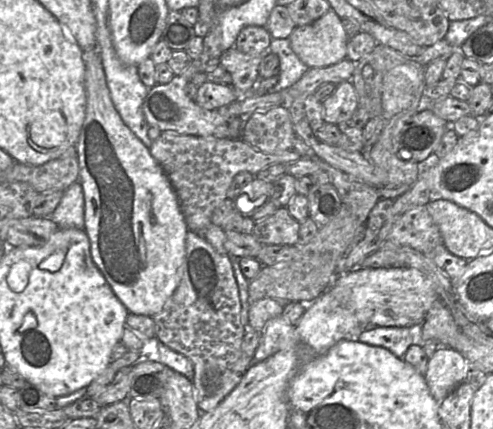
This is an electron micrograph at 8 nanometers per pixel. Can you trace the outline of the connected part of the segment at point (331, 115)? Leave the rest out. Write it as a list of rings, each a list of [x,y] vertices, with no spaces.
[[[351,81],[336,85],[334,92],[322,102],[325,122],[339,124],[348,122],[359,107],[357,94]]]

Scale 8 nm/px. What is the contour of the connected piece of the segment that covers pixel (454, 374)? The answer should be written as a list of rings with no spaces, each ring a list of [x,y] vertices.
[[[438,347],[429,359],[424,377],[439,406],[460,383],[465,382],[468,365],[469,362],[460,352],[448,347]]]

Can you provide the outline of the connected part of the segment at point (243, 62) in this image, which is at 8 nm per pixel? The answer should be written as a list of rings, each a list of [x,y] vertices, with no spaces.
[[[235,46],[223,52],[220,64],[231,74],[232,85],[239,92],[250,92],[259,79],[262,55],[252,56],[240,52]]]

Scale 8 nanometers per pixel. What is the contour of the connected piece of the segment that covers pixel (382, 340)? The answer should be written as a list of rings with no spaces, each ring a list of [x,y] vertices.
[[[375,327],[364,329],[359,341],[390,350],[398,358],[404,358],[407,350],[413,345],[411,327]]]

